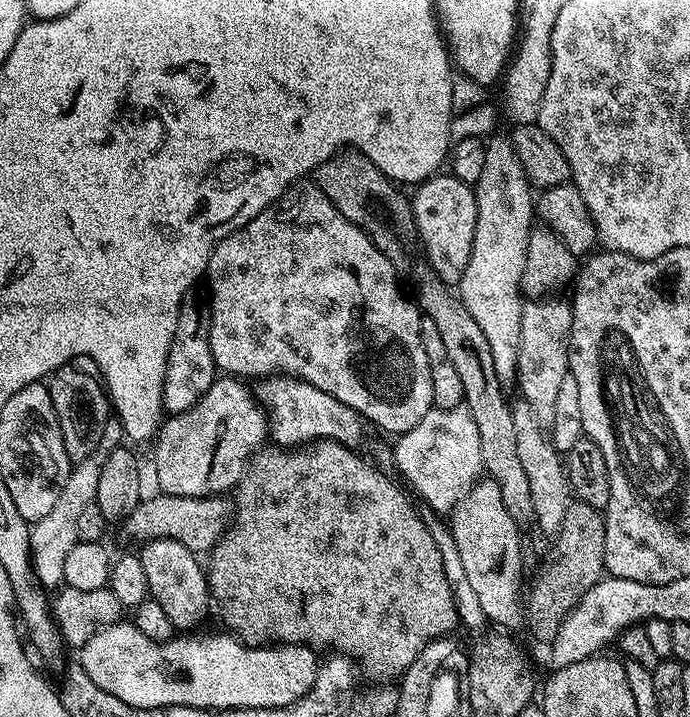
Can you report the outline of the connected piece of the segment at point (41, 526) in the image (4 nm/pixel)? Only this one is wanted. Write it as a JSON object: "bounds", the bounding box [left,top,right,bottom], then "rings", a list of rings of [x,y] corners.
{"bounds":[28,418,124,590],"rings":[[[109,418],[102,430],[102,438],[98,442],[96,452],[90,454],[90,458],[71,465],[66,478],[66,486],[62,486],[62,494],[58,494],[58,499],[54,501],[50,514],[31,521],[28,533],[30,534],[32,575],[41,589],[54,588],[53,590],[56,590],[64,584],[65,559],[78,542],[78,517],[81,516],[82,510],[86,510],[86,506],[96,503],[98,477],[102,475],[102,462],[106,462],[106,458],[114,449],[121,447],[124,439],[124,428],[119,420]]]}

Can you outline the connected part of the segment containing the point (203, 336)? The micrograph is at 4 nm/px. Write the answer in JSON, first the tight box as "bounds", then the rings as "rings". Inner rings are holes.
{"bounds":[164,294,218,414],"rings":[[[189,294],[180,303],[178,326],[174,326],[174,338],[170,342],[170,354],[166,358],[164,375],[164,411],[168,414],[190,410],[210,390],[218,378],[214,354],[210,350],[210,306],[203,295]]]}

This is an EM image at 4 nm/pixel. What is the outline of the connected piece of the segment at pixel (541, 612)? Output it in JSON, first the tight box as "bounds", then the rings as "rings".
{"bounds":[526,500,605,642],"rings":[[[573,500],[568,504],[553,542],[545,554],[526,594],[526,622],[533,634],[544,642],[551,641],[558,627],[567,618],[590,587],[603,577],[605,524],[603,513],[589,503]]]}

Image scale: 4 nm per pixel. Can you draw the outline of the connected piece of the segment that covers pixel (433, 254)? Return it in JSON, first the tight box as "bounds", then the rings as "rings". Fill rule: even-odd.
{"bounds":[410,174,478,286],"rings":[[[437,174],[423,181],[411,193],[410,199],[416,223],[415,233],[424,242],[424,252],[428,255],[426,264],[436,272],[442,283],[449,286],[459,285],[466,270],[466,262],[470,262],[470,250],[478,218],[473,185],[462,182],[451,174]]]}

